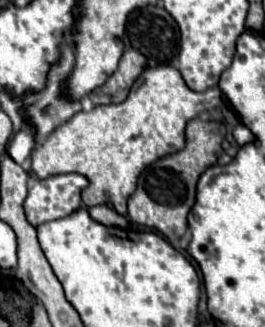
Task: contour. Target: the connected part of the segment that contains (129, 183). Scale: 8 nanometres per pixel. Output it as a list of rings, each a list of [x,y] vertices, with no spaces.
[[[154,66],[146,68],[134,82],[128,98],[120,104],[108,104],[108,106],[96,106],[90,112],[78,112],[74,114],[66,124],[58,126],[46,140],[44,146],[36,146],[32,152],[32,168],[38,178],[48,178],[54,174],[66,174],[76,172],[90,180],[90,186],[84,190],[84,204],[98,206],[98,204],[124,204],[128,196],[136,188],[136,180],[140,172],[152,164],[154,160],[174,154],[184,148],[186,144],[186,124],[188,120],[196,118],[204,110],[214,110],[224,102],[224,96],[218,86],[208,88],[206,92],[194,92],[186,86],[182,74],[174,66]]]

